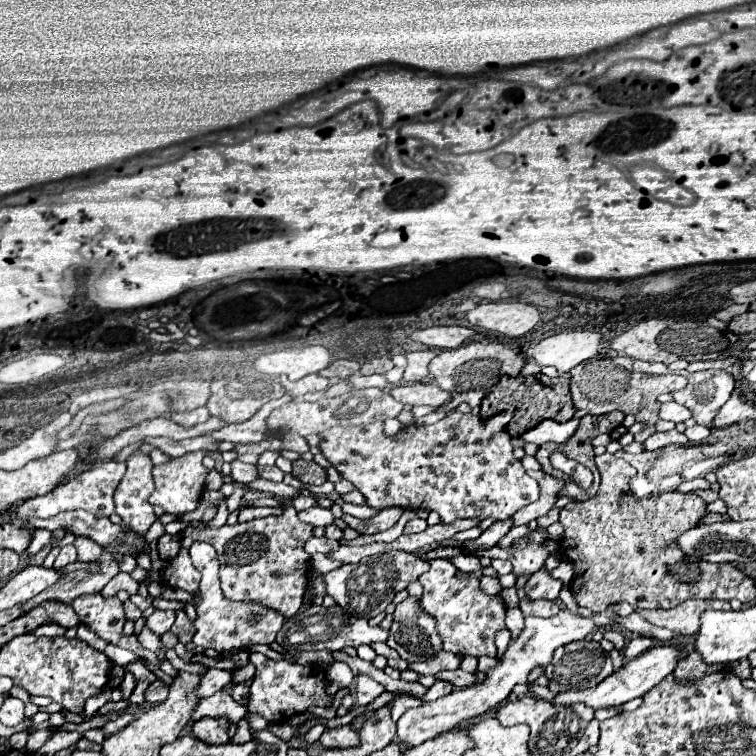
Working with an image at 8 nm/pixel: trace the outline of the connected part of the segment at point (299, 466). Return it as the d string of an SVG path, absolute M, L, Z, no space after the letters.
M299 458L299 460L293 462L293 474L295 474L295 478L299 478L305 484L323 484L327 480L325 468L321 468L313 460L307 462L303 458Z

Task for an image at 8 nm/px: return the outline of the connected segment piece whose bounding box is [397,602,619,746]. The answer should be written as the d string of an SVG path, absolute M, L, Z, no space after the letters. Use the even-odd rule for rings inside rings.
M609 604L603 612L597 612L595 616L579 616L579 614L571 614L569 610L561 610L557 616L553 618L525 618L525 628L521 632L521 636L517 640L511 640L507 652L501 656L499 666L495 666L493 670L487 672L487 680L481 684L473 684L467 688L457 688L451 694L435 700L435 702L425 702L419 708L409 708L397 722L397 740L405 746L417 746L425 740L431 740L451 728L455 728L457 724L471 720L495 706L499 706L509 694L511 688L515 684L525 684L529 672L535 666L547 666L549 658L553 656L553 652L569 642L575 640L583 640L587 634L593 634L601 628L611 628L617 624L619 614L615 612L615 604Z

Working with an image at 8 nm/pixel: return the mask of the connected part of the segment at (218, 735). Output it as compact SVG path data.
M201 718L197 722L193 722L191 730L193 736L207 742L209 746L217 746L217 744L227 744L231 738L227 736L227 728L229 728L229 720L227 718Z

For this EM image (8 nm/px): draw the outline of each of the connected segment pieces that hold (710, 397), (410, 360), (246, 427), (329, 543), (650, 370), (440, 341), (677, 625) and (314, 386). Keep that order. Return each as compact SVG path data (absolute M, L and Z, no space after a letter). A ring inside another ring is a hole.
M683 370L683 376L689 380L689 384L687 388L673 392L675 402L687 406L693 412L697 424L711 426L717 410L729 400L733 392L733 376L725 370Z
M421 350L421 352L407 352L407 366L405 366L405 374L403 380L405 382L421 382L425 380L425 376L429 376L427 364L435 358L437 354L433 350Z
M285 394L279 400L271 400L267 402L267 406L263 406L255 416L251 416L251 420L245 420L243 424L227 424L215 432L209 432L207 436L211 438L219 438L219 440L229 440L229 442L261 442L269 438L269 430L265 426L265 418L271 414L271 410L287 404L291 398Z
M309 538L307 540L307 544L305 544L305 550L309 552L309 554L315 554L315 552L323 552L323 554L329 554L331 550L337 550L341 544L339 544L339 540L329 540L329 538Z
M635 360L633 368L637 372L643 372L643 374L665 374L665 364L661 364L661 362L641 362L641 360Z
M435 326L417 330L411 334L411 340L417 340L425 344L427 348L441 348L441 350L453 350L455 346L463 346L465 342L473 340L477 332L473 328L463 326Z
M687 600L668 610L640 609L635 612L655 626L663 626L681 634L695 634L699 630L699 614L703 610L731 610L725 600Z
M311 374L307 378L297 380L297 382L291 382L287 376L281 376L279 382L283 384L283 388L287 390L287 394L291 398L299 398L299 396L305 396L309 392L321 392L321 390L325 390L329 386L329 380L319 376L319 374Z

